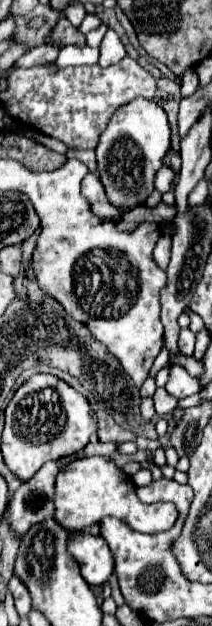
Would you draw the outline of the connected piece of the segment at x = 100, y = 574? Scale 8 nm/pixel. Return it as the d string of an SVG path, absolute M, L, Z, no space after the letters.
M72 534L68 552L80 564L82 576L90 586L104 586L114 572L114 558L102 536Z

